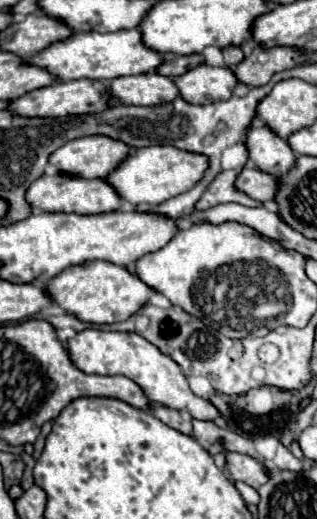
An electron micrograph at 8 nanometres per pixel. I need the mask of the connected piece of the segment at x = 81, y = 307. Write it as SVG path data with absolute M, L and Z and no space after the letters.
M92 260L72 266L58 274L46 288L58 306L90 324L112 324L128 320L150 300L152 294L156 294L134 272L106 260Z

